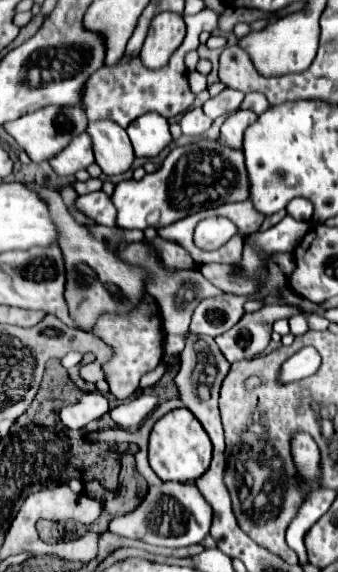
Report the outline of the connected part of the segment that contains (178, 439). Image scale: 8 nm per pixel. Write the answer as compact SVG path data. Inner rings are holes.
M172 410L164 418L160 418L152 428L148 460L152 470L164 482L196 482L210 468L212 442L206 430L200 426L198 418L190 410Z

